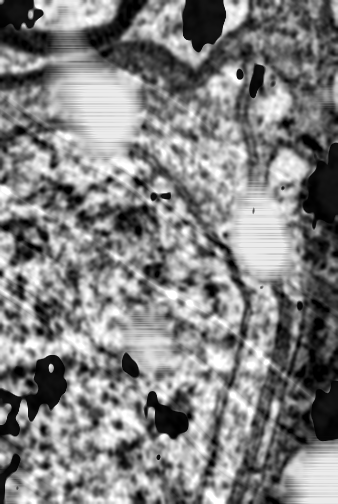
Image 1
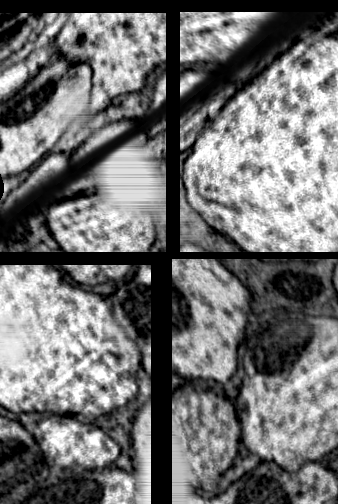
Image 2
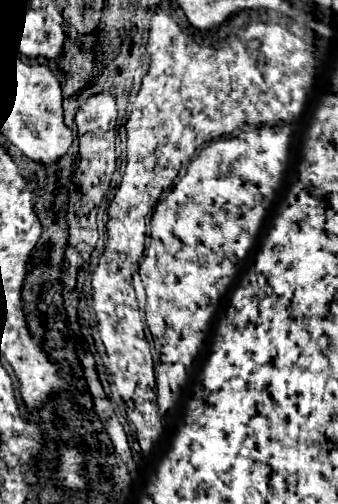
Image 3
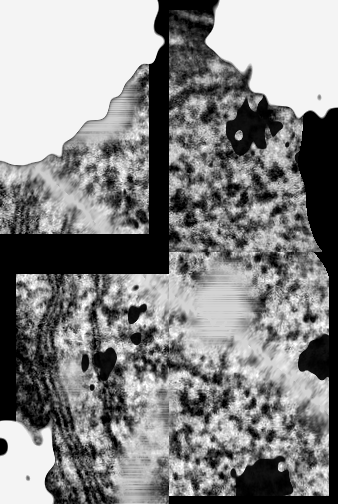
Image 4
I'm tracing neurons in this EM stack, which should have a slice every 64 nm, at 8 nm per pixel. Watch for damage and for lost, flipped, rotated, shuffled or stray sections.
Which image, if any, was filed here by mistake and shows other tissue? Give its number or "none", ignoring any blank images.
2

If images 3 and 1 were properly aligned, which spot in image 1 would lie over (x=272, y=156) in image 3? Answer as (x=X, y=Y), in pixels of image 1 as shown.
(x=132, y=175)

